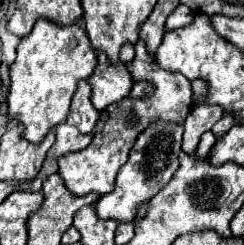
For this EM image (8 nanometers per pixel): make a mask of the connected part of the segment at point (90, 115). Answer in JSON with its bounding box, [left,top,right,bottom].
[66,81,98,133]

